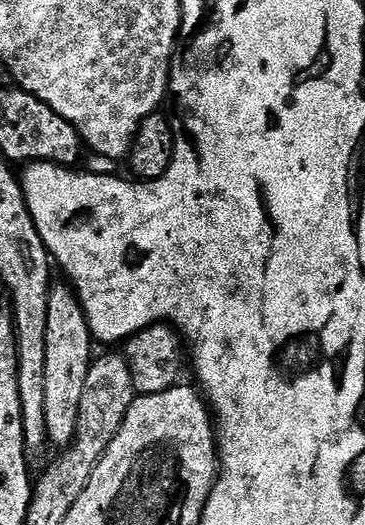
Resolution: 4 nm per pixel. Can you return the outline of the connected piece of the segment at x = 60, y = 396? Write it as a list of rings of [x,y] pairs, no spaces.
[[[53,282],[46,313],[46,433],[49,444],[63,449],[74,441],[78,429],[78,411],[86,386],[86,373],[94,358],[94,332],[86,321],[80,298],[67,282]]]

